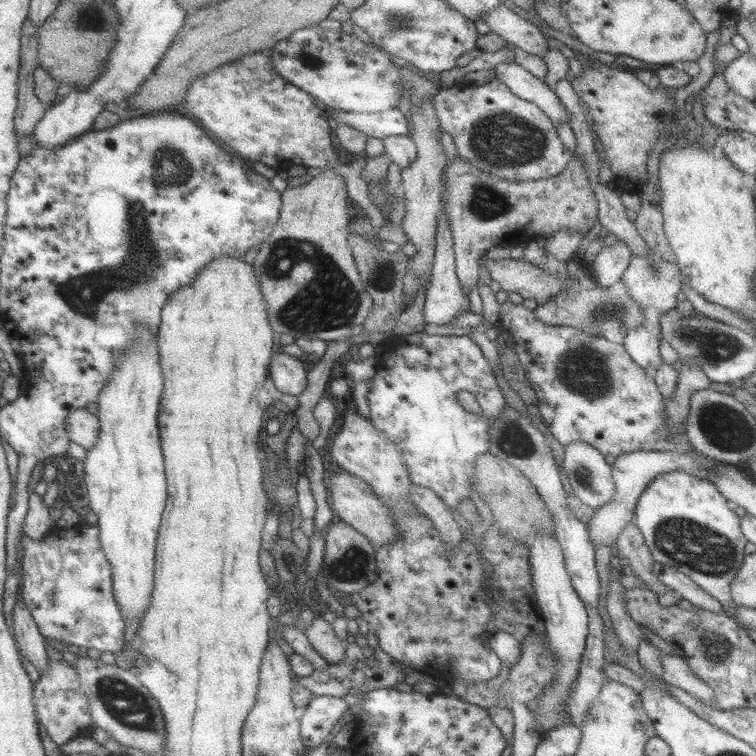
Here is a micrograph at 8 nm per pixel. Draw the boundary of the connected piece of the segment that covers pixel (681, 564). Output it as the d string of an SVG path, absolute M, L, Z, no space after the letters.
M665 472L653 478L644 488L635 506L633 523L640 530L654 562L681 572L721 604L733 606L730 584L746 556L743 546L747 541L740 531L740 519L731 508L707 479L695 478L685 472Z

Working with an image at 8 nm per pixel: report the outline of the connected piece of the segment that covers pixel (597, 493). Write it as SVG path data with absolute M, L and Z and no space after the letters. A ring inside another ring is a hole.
M581 441L569 444L564 448L562 469L582 504L595 510L611 502L615 495L611 465L595 448Z

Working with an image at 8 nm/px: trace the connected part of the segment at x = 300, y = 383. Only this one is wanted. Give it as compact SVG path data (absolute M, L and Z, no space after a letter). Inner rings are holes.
M277 352L270 371L271 378L283 393L298 397L308 387L308 372L297 357Z

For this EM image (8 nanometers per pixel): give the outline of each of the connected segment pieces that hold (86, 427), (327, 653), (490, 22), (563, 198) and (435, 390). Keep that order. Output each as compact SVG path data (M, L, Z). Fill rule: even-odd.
M78 408L72 410L67 418L67 432L73 443L89 452L99 445L101 421L97 414L91 414L87 408Z
M319 617L312 621L305 633L315 650L330 663L337 663L346 659L345 643L339 640L331 622Z
M504 5L489 10L476 21L483 22L491 33L499 35L507 43L514 44L529 54L543 56L549 50L545 36L541 34L539 28L519 18Z
M457 155L455 160L446 164L443 183L446 184L446 192L442 192L441 198L453 241L454 267L460 289L465 297L477 286L478 274L481 273L477 268L478 259L491 246L517 247L538 237L547 238L560 231L587 233L597 221L598 202L592 184L581 161L574 157L555 176L539 180L507 182L488 172L477 170L470 162Z
M422 330L409 336L397 337L401 338L401 344L405 347L398 348L389 359L383 360L383 366L380 366L374 377L375 386L368 394L372 410L370 418L377 430L385 432L389 440L401 449L403 460L409 468L409 476L414 480L413 484L429 488L456 513L459 503L470 500L473 472L477 472L475 464L481 455L487 454L487 421L504 409L506 403L503 401L503 393L495 383L487 359L468 335L427 335ZM458 390L466 390L475 396L480 413L465 412L457 404L455 393Z

